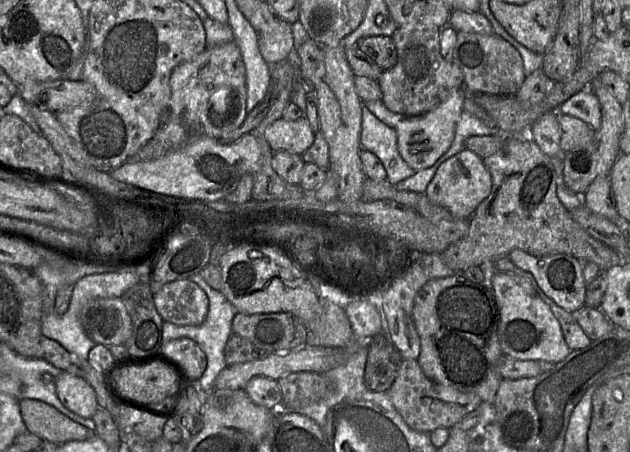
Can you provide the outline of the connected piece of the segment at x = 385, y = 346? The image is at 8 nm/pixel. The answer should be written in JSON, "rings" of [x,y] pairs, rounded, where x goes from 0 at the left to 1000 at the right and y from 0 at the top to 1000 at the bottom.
{"rings":[[[611,732],[586,750],[578,843],[584,861],[616,867],[627,843],[640,790]]]}

